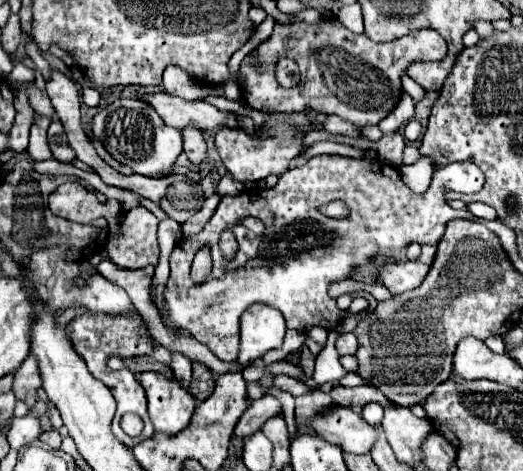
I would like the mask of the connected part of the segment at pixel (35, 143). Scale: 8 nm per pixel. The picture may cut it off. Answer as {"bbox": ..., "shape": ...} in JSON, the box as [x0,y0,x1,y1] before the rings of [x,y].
{"bbox":[28,114,52,160],"shape":[[[36,114],[36,120],[30,128],[30,144],[28,144],[28,154],[32,160],[48,160],[52,158],[52,152],[48,148],[48,140],[46,140],[46,132],[50,126],[50,118],[42,118]]]}

